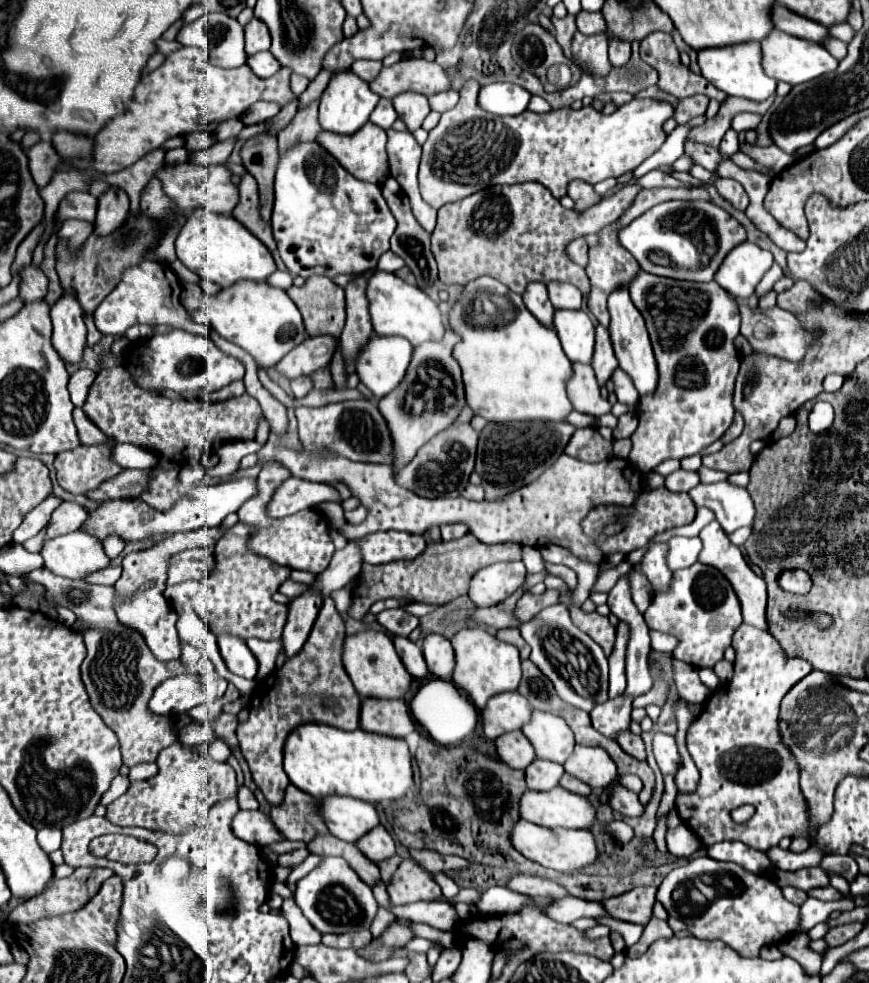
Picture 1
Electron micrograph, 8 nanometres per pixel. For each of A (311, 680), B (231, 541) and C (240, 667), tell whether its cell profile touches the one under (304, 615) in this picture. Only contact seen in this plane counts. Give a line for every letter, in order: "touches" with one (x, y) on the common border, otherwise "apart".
A: touches (310, 630)
B: touches (285, 622)
C: apart

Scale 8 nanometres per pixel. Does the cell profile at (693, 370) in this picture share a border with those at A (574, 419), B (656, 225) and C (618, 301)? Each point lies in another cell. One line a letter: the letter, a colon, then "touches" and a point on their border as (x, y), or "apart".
A: apart
B: touches (674, 278)
C: touches (649, 340)

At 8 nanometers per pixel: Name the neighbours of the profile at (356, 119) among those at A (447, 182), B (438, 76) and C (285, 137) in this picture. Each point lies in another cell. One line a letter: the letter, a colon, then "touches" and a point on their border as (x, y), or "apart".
A: apart
B: touches (373, 91)
C: touches (318, 116)

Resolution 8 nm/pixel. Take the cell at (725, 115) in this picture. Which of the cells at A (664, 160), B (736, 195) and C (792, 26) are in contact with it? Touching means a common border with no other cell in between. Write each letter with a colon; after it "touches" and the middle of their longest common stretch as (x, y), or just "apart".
A: touches (693, 127)
B: apart
C: apart

